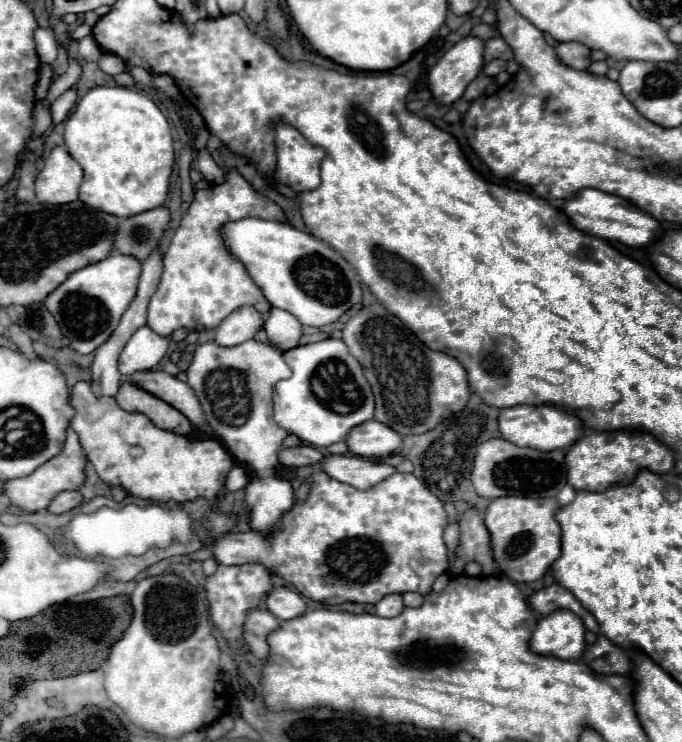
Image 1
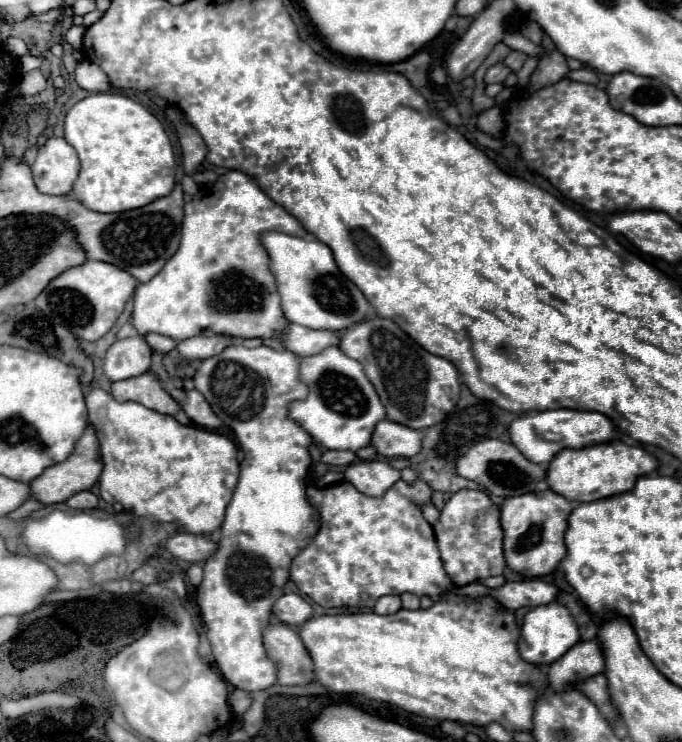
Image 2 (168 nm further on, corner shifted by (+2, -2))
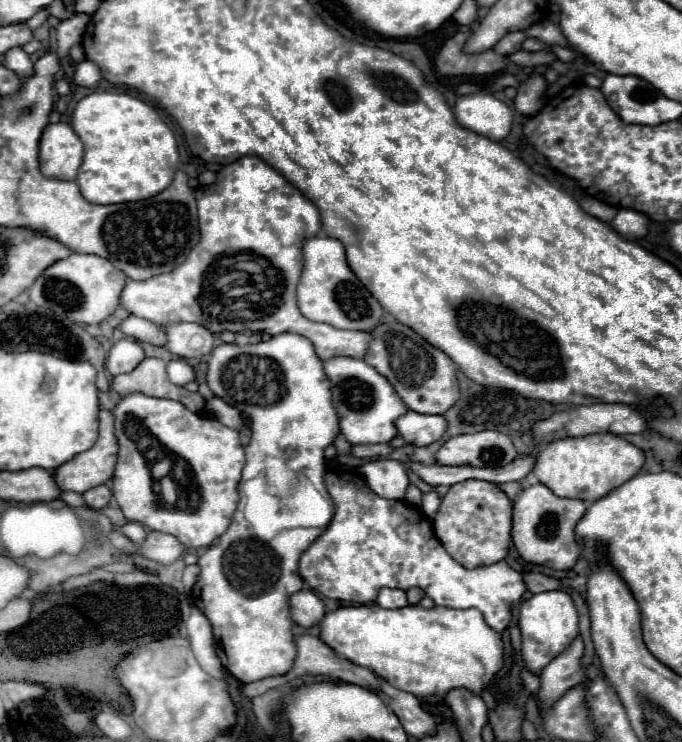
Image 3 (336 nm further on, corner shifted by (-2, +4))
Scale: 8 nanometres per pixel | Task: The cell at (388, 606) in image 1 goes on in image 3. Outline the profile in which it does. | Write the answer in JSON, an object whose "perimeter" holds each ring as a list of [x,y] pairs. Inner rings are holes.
{"perimeter":[[[381,589],[379,597],[377,597],[377,605],[385,607],[385,609],[399,609],[407,605],[407,597],[405,591],[401,589]]]}

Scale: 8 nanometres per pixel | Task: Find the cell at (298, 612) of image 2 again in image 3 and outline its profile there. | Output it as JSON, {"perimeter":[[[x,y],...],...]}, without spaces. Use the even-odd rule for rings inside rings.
{"perimeter":[[[301,589],[289,597],[289,611],[297,625],[311,627],[317,625],[325,615],[325,605],[311,589]]]}

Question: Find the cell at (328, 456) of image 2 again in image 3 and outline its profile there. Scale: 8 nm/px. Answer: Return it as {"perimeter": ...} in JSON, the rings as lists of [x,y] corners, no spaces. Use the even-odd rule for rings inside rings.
{"perimeter":[[[355,445],[351,447],[351,455],[353,457],[363,457],[363,459],[371,459],[371,457],[387,457],[393,449],[389,445]]]}

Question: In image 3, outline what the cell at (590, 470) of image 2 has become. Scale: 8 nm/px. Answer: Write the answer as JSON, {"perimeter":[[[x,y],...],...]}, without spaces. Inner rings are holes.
{"perimeter":[[[595,433],[587,437],[565,437],[545,445],[533,467],[535,477],[559,497],[597,501],[621,483],[627,483],[645,465],[645,453],[613,433]]]}

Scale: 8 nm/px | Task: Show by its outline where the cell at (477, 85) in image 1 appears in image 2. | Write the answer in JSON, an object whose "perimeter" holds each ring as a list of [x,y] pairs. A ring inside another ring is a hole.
{"perimeter":[[[497,63],[497,65],[493,65],[493,67],[487,69],[485,83],[503,83],[509,73],[511,73],[511,69],[505,63]]]}

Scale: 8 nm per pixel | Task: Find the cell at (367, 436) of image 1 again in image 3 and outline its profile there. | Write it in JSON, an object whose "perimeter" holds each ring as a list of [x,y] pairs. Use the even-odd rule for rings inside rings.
{"perimeter":[[[407,411],[395,421],[399,437],[407,445],[425,447],[441,439],[445,431],[445,417],[443,415],[417,415],[415,411]]]}

